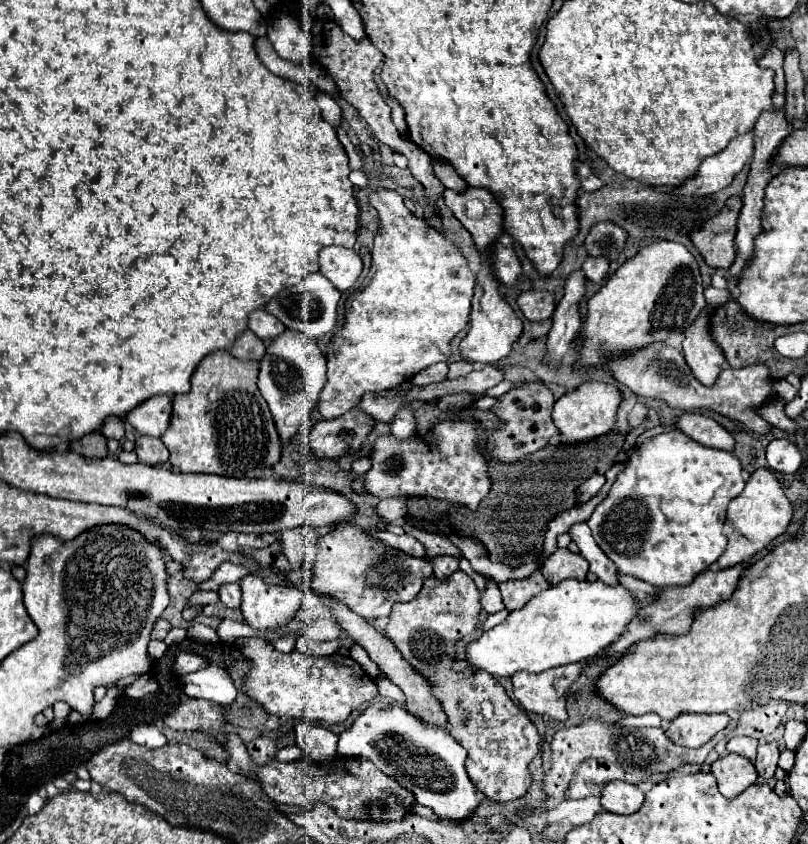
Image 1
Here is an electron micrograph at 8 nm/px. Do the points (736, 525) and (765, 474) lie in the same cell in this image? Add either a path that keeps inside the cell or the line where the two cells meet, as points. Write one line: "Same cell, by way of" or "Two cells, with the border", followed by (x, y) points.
Same cell, by way of (740, 524), (763, 497)

